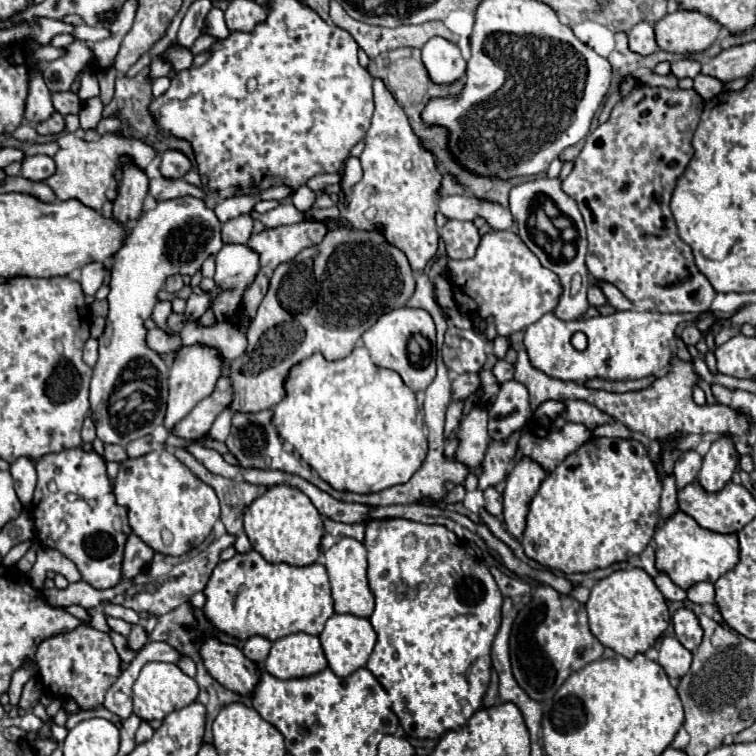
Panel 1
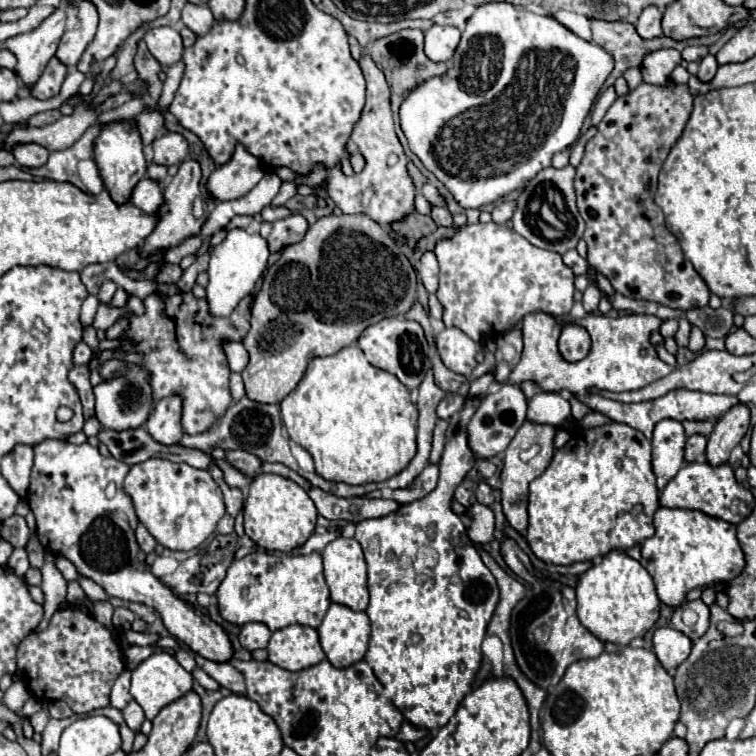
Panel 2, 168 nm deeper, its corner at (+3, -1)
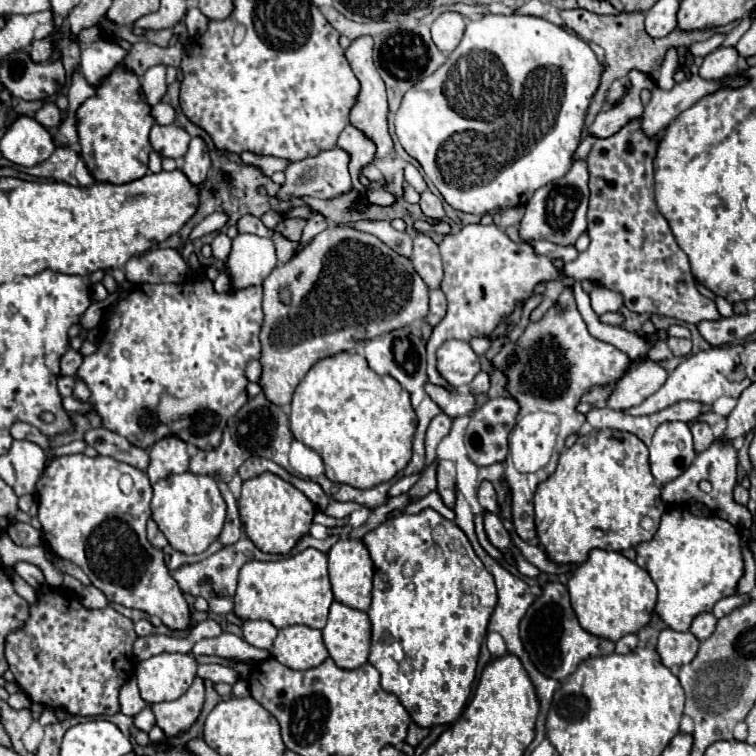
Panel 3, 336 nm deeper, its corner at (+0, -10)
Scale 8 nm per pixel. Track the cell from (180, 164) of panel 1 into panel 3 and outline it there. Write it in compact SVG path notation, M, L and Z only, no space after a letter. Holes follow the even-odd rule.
M154 125L150 131L150 145L160 157L180 159L186 155L190 143L190 135L176 125Z

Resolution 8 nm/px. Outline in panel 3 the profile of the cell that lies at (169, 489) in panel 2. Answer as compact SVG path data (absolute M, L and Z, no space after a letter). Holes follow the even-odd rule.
M190 471L182 475L168 475L154 483L152 489L152 519L156 521L158 529L164 533L174 551L196 555L206 551L208 545L220 537L226 517L226 503L216 481L210 475L194 475Z

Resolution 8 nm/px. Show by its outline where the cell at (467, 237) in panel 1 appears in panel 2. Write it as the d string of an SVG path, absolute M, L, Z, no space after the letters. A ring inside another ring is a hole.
M431 206L431 218L439 226L453 226L453 218L451 218L449 210L443 206Z

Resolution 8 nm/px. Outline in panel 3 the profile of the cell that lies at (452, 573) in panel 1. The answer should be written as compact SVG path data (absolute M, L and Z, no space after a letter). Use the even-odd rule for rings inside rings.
M424 509L416 515L400 515L400 517L392 517L386 519L382 525L378 525L374 531L366 533L362 537L362 543L368 547L370 551L370 559L374 563L374 589L372 589L372 605L368 611L370 623L372 623L372 647L370 647L370 663L380 671L380 685L384 691L396 695L400 699L400 703L404 705L404 709L408 711L408 715L412 717L412 721L418 727L434 727L434 725L448 725L454 723L468 697L470 697L470 687L472 681L476 677L476 663L478 663L478 653L480 653L480 645L486 637L486 627L490 621L490 615L494 613L494 607L498 603L498 593L496 593L496 585L494 585L494 577L486 571L486 567L482 565L482 561L478 559L478 555L474 553L466 533L452 521L444 519L438 511L434 509Z

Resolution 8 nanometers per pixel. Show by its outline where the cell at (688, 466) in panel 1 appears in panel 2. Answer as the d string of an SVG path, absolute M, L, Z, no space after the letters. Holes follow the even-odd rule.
M691 434L685 444L685 460L687 462L701 460L705 456L705 446L707 446L707 438L703 434Z

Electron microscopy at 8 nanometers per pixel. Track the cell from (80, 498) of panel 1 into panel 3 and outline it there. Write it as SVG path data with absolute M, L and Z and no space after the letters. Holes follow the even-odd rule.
M52 457L36 483L38 519L48 549L56 557L76 563L110 603L156 615L166 627L184 631L192 627L190 607L184 601L180 587L170 577L162 551L154 549L146 539L152 495L152 485L148 483L150 481L142 471L112 457ZM124 473L134 479L130 495L124 495L118 487Z

